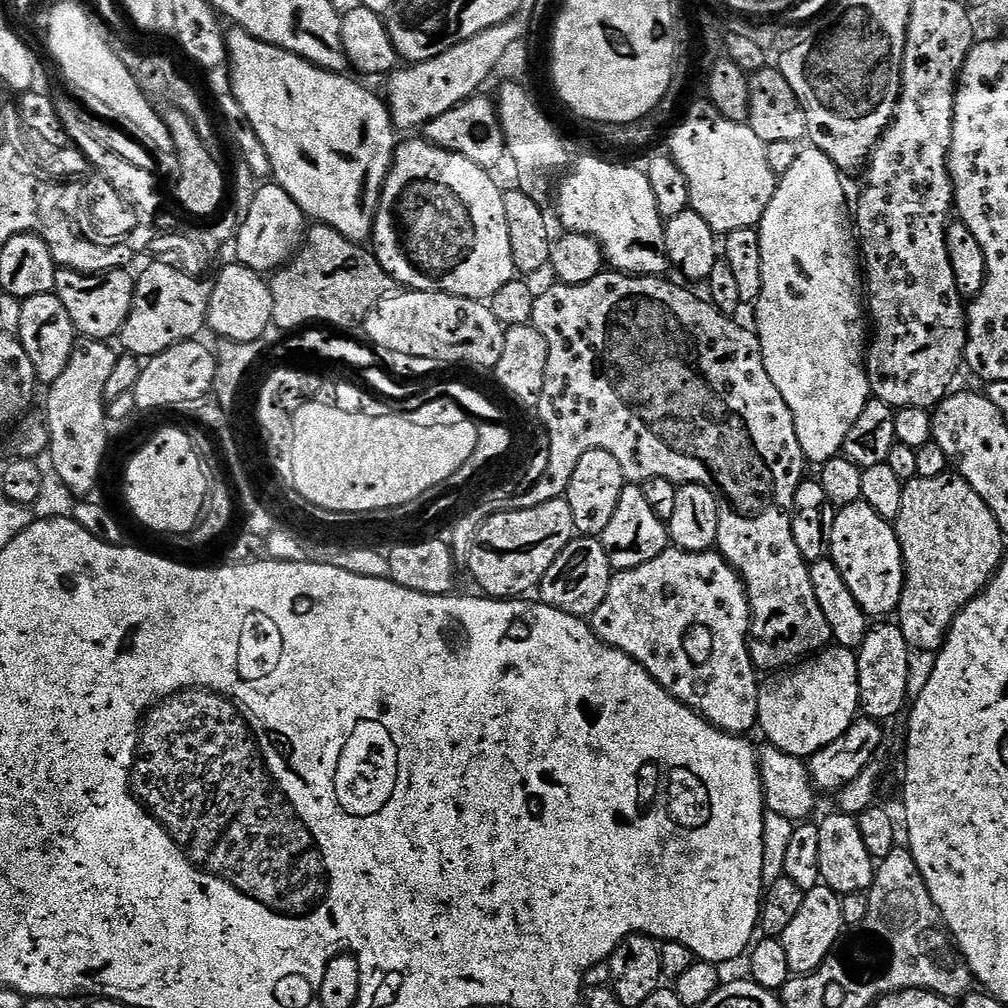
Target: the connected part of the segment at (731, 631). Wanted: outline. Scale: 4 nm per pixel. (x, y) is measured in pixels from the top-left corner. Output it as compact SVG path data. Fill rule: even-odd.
M670 546L658 558L646 562L637 568L625 572L616 572L610 582L610 590L606 590L606 598L602 598L602 606L590 618L592 629L600 640L605 640L610 646L622 650L630 658L637 660L654 679L660 683L674 698L678 698L689 708L699 712L705 720L709 720L715 728L733 734L748 734L748 731L757 727L759 718L759 690L761 681L756 680L758 669L752 664L748 653L748 638L750 635L750 609L748 606L748 591L744 588L744 581L736 573L736 569L720 555L719 551L711 552L683 552L681 548Z

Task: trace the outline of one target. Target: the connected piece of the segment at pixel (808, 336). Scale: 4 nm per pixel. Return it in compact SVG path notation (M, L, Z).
M808 146L800 151L798 158L794 158L794 166L786 170L784 176L779 177L776 193L766 206L766 214L760 219L758 231L760 234L760 249L762 250L762 290L757 298L754 311L756 311L756 324L754 331L760 338L760 349L766 366L766 374L770 374L770 382L778 386L778 394L790 406L790 414L794 414L794 430L798 434L798 442L802 446L802 454L809 465L819 466L841 455L846 434L850 434L850 426L858 422L858 414L867 406L870 399L868 387L868 370L866 367L866 332L864 336L864 324L866 320L866 288L862 283L862 256L858 251L858 236L854 231L853 221L850 219L850 200L844 197L844 184L840 181L841 169L836 167L834 161L826 158L822 150Z

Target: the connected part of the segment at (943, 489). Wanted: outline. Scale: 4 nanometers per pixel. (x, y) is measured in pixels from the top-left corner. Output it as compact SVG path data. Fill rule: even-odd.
M945 474L938 478L922 478L921 476L916 476L915 479L907 481L907 483L904 484L904 493L902 494L902 510L896 516L894 527L896 529L896 537L900 543L900 549L904 555L904 589L900 595L898 623L902 634L906 638L909 649L916 651L917 648L920 652L935 654L944 647L944 639L947 638L948 632L951 630L952 623L956 620L958 613L960 613L979 592L983 592L986 585L990 583L992 577L995 576L996 569L1000 566L1001 558L1006 555L1006 548L1004 548L1006 533L998 526L998 522L994 518L990 506L986 506L986 502L982 502L982 498L970 486L970 482L966 482L958 474Z

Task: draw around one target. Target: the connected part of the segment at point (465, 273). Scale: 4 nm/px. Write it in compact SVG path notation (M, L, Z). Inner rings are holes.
M423 138L397 143L370 237L378 262L397 285L414 292L441 292L488 302L514 279L517 271L514 254L510 254L504 192L492 175L489 169L470 162L470 158L429 144Z

